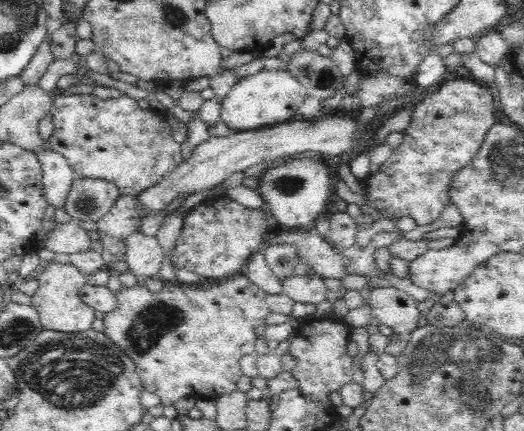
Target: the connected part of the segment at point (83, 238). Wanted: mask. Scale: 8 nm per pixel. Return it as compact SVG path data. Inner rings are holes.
M71 221L54 226L45 248L55 254L72 256L89 251L91 243L88 230L80 227L78 221Z

